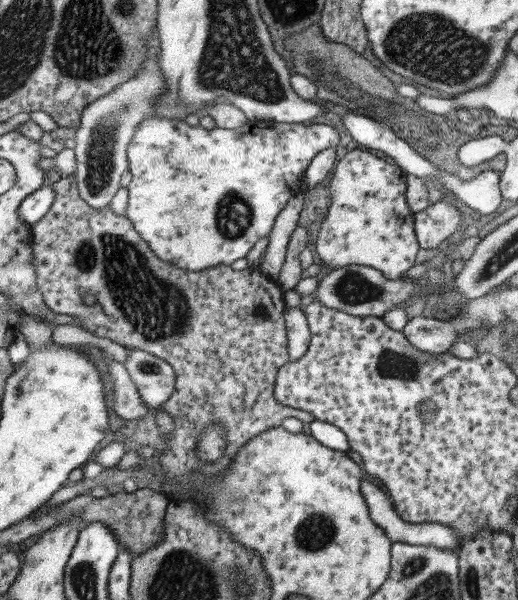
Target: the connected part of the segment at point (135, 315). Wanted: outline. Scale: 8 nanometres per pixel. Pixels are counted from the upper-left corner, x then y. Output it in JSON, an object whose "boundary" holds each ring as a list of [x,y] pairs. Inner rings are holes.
{"boundary":[[[76,175],[69,176],[69,178],[61,177],[60,180],[52,184],[55,191],[55,202],[52,204],[50,211],[37,223],[32,226],[32,230],[35,232],[35,266],[37,273],[38,288],[43,296],[45,304],[48,308],[59,314],[67,314],[79,318],[84,326],[94,336],[101,338],[109,338],[111,341],[120,344],[125,348],[138,348],[139,350],[145,350],[169,361],[169,364],[173,366],[177,373],[176,380],[176,392],[172,394],[172,397],[159,408],[155,408],[153,412],[156,414],[158,411],[165,411],[174,421],[176,431],[173,432],[173,437],[169,439],[163,439],[166,444],[165,450],[160,455],[160,472],[163,472],[164,482],[163,485],[168,482],[168,478],[175,475],[190,475],[191,473],[200,473],[208,475],[220,475],[224,473],[224,470],[232,463],[232,460],[236,457],[236,454],[252,441],[256,436],[268,432],[272,428],[277,428],[284,423],[284,420],[289,417],[297,417],[303,419],[305,422],[312,423],[316,419],[316,415],[307,412],[306,410],[299,410],[292,406],[285,406],[281,401],[278,401],[276,397],[276,380],[280,370],[290,362],[290,354],[288,347],[288,327],[286,326],[286,318],[284,314],[288,312],[289,307],[284,301],[284,291],[276,280],[267,275],[259,267],[249,266],[241,271],[233,270],[230,265],[219,265],[216,268],[203,271],[189,271],[180,269],[175,263],[167,262],[165,259],[159,258],[151,246],[143,240],[140,236],[140,232],[135,228],[133,221],[125,215],[118,215],[112,205],[106,206],[104,209],[93,208],[80,194],[79,187],[76,180]],[[212,424],[224,424],[227,429],[225,452],[223,456],[212,463],[207,464],[205,461],[200,461],[198,457],[198,440],[200,436],[204,434],[204,430]]]}

